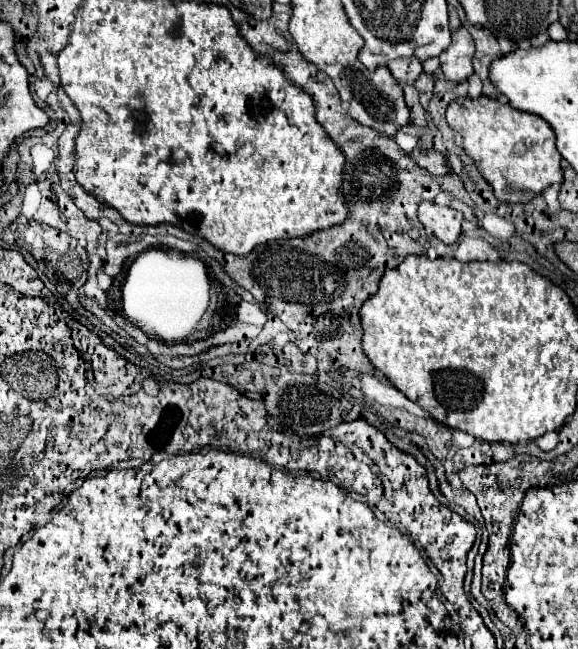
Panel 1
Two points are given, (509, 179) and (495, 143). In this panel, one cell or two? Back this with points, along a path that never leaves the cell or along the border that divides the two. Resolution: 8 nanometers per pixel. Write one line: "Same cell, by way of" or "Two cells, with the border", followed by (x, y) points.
Same cell, by way of (502, 162)

